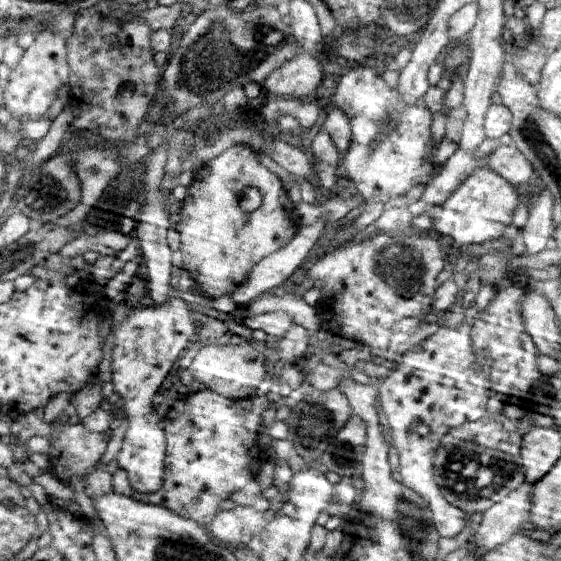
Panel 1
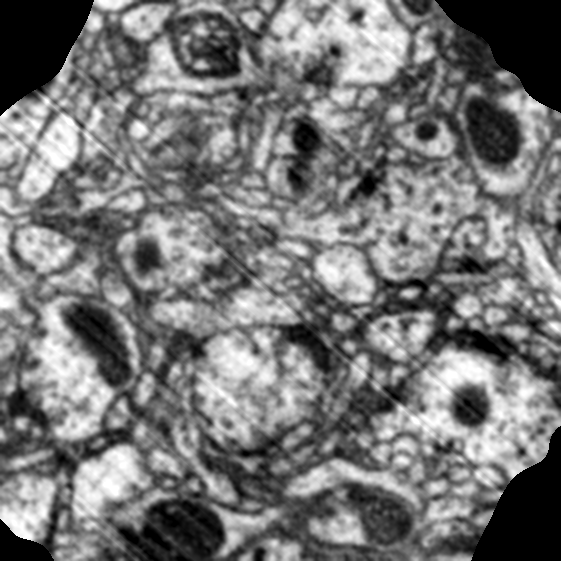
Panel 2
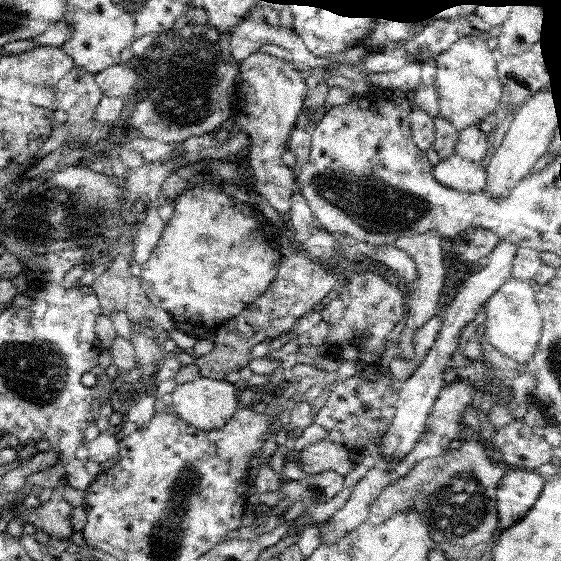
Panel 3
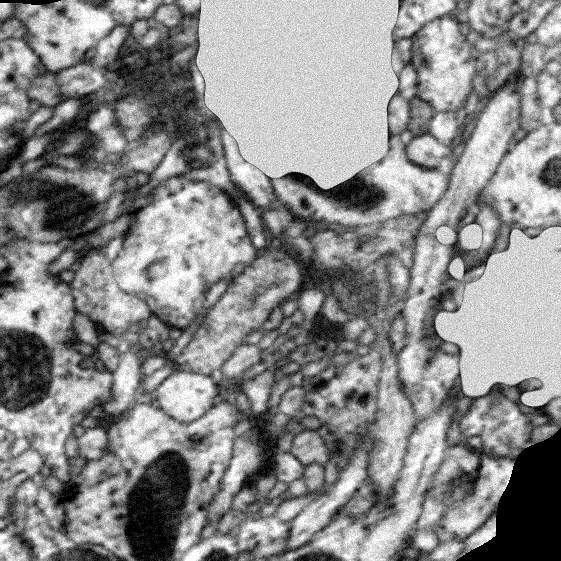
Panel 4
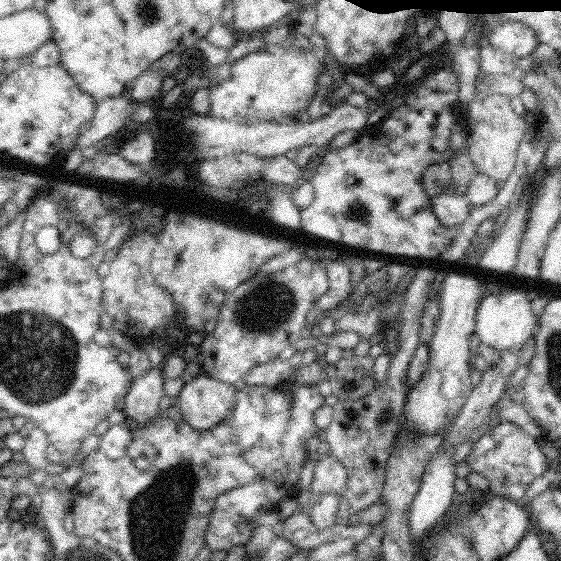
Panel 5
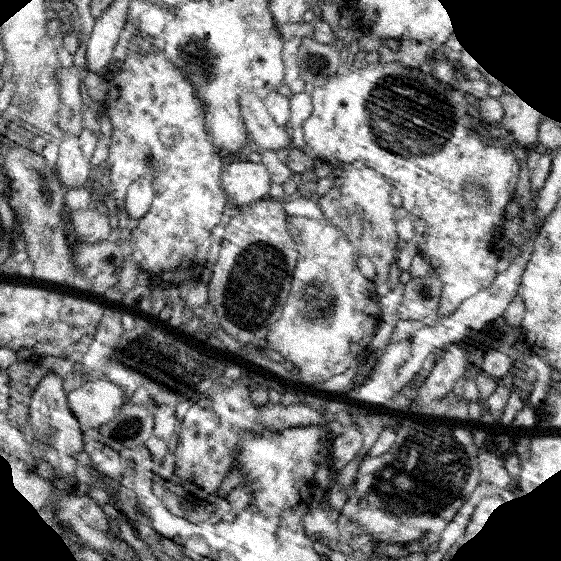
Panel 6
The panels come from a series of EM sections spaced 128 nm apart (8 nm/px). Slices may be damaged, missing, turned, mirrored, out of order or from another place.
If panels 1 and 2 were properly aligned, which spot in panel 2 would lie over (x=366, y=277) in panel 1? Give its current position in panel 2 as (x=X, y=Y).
(x=180, y=272)

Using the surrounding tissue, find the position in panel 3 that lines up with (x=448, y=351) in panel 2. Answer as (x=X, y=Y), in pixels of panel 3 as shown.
(x=76, y=401)

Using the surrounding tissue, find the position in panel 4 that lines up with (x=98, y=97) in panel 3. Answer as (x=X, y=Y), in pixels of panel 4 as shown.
(x=64, y=91)

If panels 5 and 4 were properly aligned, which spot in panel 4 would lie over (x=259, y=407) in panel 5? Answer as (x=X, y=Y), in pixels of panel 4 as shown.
(x=243, y=398)

